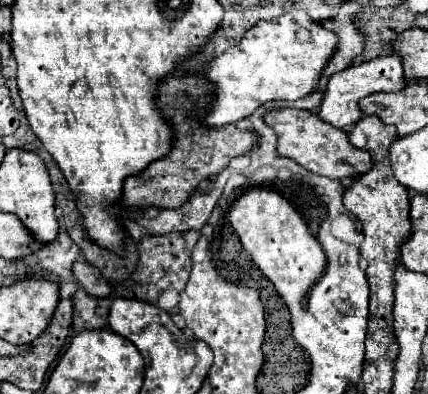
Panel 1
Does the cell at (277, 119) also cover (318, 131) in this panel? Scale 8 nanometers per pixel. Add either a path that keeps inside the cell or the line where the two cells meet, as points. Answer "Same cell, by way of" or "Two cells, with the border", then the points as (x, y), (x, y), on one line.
Same cell, by way of (293, 120), (298, 139)

